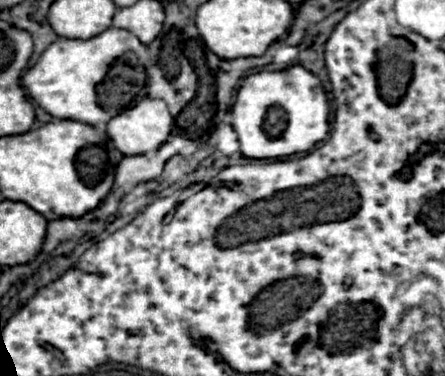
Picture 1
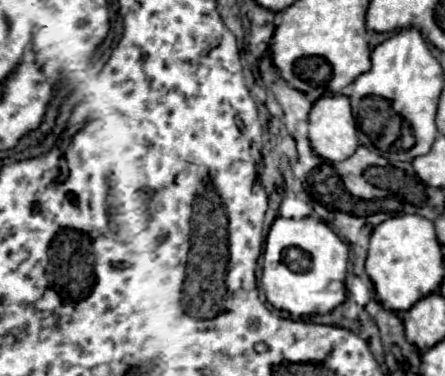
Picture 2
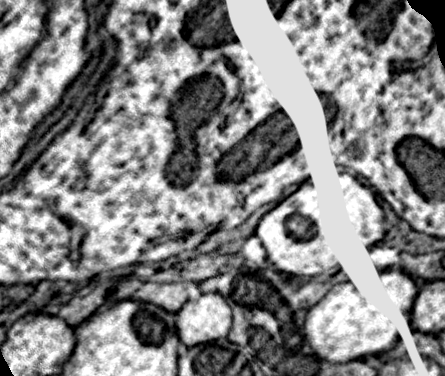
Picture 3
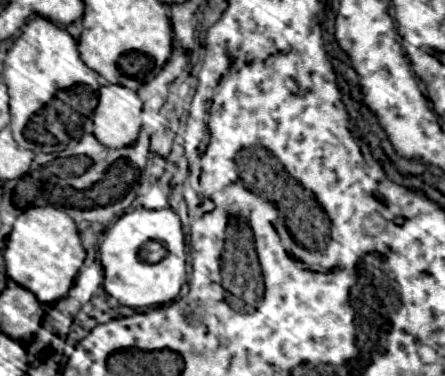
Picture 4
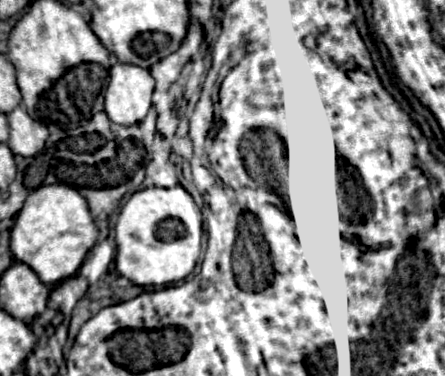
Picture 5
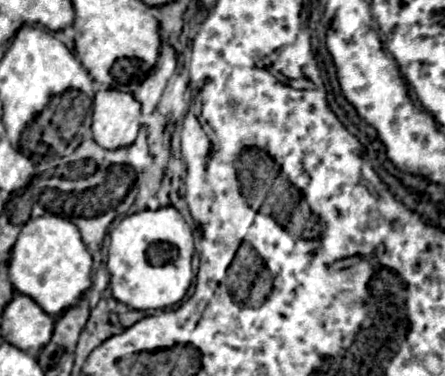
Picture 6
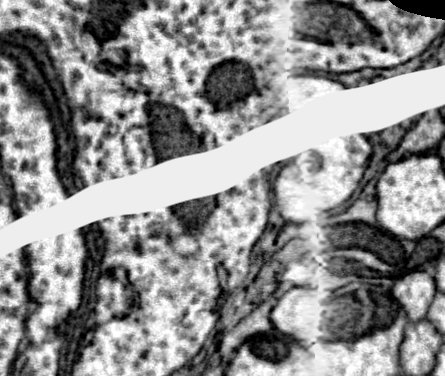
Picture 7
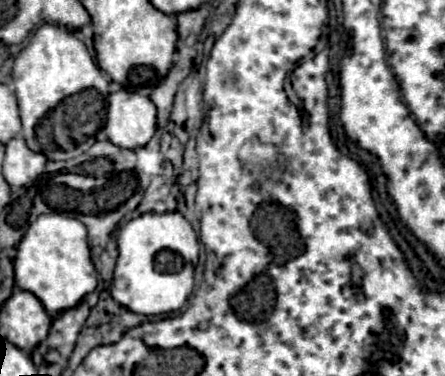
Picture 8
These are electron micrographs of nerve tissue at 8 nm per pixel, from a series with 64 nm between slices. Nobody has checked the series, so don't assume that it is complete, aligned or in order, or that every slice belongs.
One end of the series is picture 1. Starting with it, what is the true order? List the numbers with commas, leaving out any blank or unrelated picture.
1, 2, 3, 4, 5, 6, 7, 8

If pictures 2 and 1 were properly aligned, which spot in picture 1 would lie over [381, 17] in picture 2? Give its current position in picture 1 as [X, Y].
[18, 118]

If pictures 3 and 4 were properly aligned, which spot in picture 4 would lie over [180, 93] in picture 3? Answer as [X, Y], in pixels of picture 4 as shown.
[326, 205]

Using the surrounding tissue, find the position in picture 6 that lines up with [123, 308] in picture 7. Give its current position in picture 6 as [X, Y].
[281, 56]

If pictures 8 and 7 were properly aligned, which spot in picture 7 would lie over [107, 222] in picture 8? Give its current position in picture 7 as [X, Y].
[350, 217]

